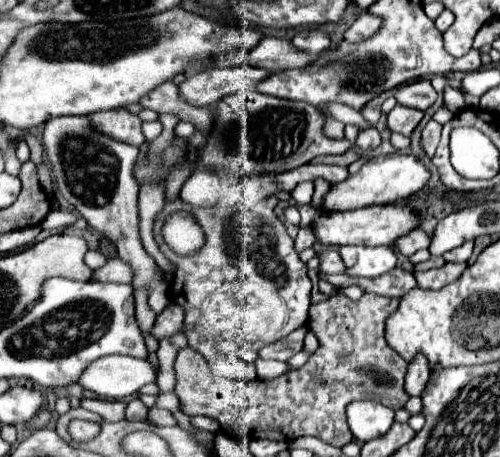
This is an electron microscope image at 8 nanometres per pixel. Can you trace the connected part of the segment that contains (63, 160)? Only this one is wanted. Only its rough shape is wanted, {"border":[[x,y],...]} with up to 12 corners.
{"border":[[88,117],[44,123],[62,197],[114,239],[160,313],[168,285],[138,235],[138,147]]}

